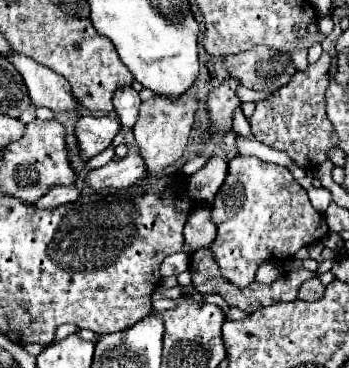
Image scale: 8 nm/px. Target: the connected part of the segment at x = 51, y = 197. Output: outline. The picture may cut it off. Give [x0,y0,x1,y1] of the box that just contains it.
[35,184,81,208]

